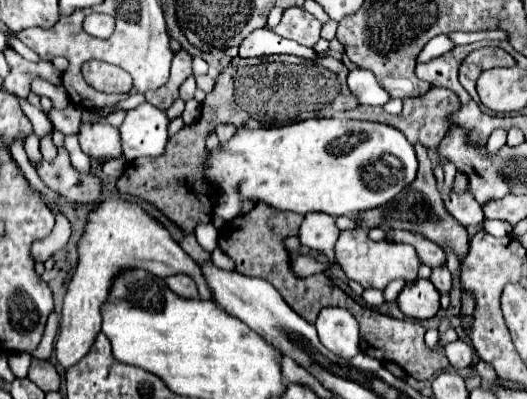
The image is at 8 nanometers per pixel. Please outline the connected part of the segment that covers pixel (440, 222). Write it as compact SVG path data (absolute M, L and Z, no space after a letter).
M415 144L415 152L419 158L417 180L411 186L407 186L401 194L397 194L397 198L393 198L393 202L387 202L385 206L381 206L377 210L369 210L365 214L355 214L355 222L367 230L377 228L377 226L387 226L393 230L407 230L413 234L421 234L439 246L451 246L461 260L467 254L467 246L469 246L467 230L443 206L441 192L437 190L437 182L433 176L433 162L429 158L429 150L421 144Z

